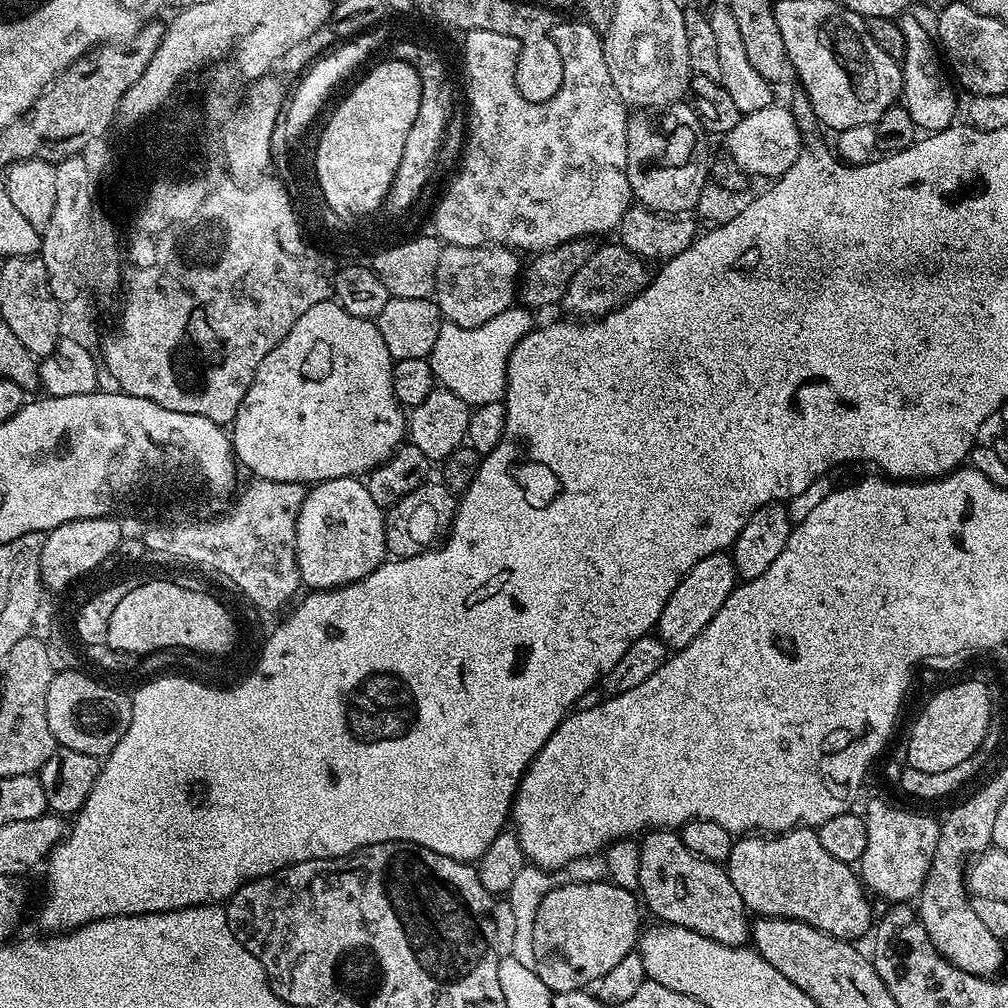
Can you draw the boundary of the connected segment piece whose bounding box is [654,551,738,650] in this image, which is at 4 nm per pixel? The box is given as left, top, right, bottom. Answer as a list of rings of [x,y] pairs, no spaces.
[[[727,551],[715,552],[702,558],[702,562],[695,564],[680,579],[674,594],[670,594],[656,623],[655,635],[659,636],[660,641],[669,650],[679,650],[690,646],[690,642],[694,642],[694,638],[698,638],[698,634],[702,634],[702,630],[706,630],[706,626],[712,621],[714,614],[718,614],[718,610],[722,610],[726,598],[730,598],[737,583],[736,567]]]

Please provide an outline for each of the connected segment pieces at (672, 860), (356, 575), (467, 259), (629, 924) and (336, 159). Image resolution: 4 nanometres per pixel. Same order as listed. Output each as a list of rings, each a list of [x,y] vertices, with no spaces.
[[[652,830],[643,839],[639,841],[640,865],[638,866],[639,895],[642,897],[643,907],[647,911],[649,908],[657,916],[655,918],[657,921],[689,928],[731,948],[741,947],[742,942],[747,941],[750,936],[750,916],[738,890],[734,890],[734,882],[730,882],[727,867],[690,854],[690,850],[682,846],[679,835],[675,831]]]
[[[343,476],[342,478],[330,478],[313,483],[304,493],[302,510],[298,510],[298,522],[296,523],[296,562],[300,583],[308,590],[323,590],[325,588],[343,588],[346,584],[353,584],[369,576],[379,564],[384,563],[388,547],[384,541],[384,513],[385,509],[380,508],[370,496],[370,490],[363,479],[354,476]]]
[[[444,244],[438,254],[434,301],[441,317],[449,324],[463,328],[482,326],[490,318],[498,318],[518,300],[518,281],[522,276],[521,253],[504,244],[454,246]]]
[[[603,880],[593,884],[567,884],[546,894],[546,898],[542,898],[542,906],[538,906],[538,918],[534,922],[534,946],[530,950],[530,963],[536,969],[538,978],[542,978],[542,982],[546,982],[554,994],[578,992],[595,985],[606,970],[622,962],[622,958],[637,947],[642,931],[640,912],[641,905],[633,893]]]
[[[388,64],[361,84],[351,100],[336,113],[336,119],[332,120],[331,128],[328,128],[320,148],[320,177],[328,200],[340,209],[340,212],[364,212],[365,209],[375,208],[377,201],[384,195],[388,177],[392,175],[392,169],[396,167],[396,160],[400,157],[405,132],[408,131],[408,125],[412,123],[416,113],[419,84],[413,72],[403,64]]]

